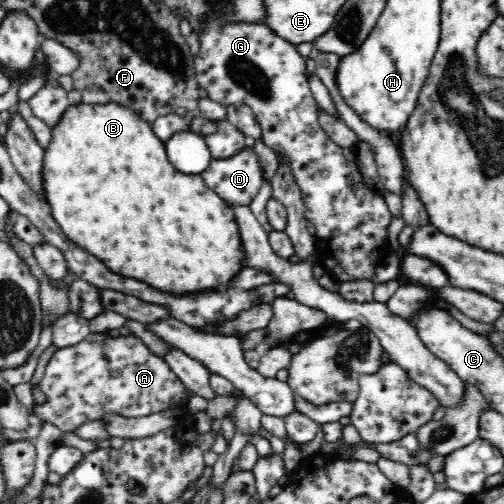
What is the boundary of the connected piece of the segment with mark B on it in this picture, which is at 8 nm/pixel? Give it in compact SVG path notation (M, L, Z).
M110 101L106 104L86 104L78 103L70 105L60 117L58 124L51 128L51 139L48 148L45 148L42 167L42 186L44 186L45 202L49 204L51 216L62 228L65 235L80 248L84 248L90 254L98 256L112 272L132 276L136 280L148 282L150 286L164 290L164 292L174 292L176 294L188 294L188 292L198 292L204 288L220 288L220 286L230 286L231 280L243 268L244 251L242 251L242 239L238 229L235 215L230 206L216 192L208 188L201 175L190 175L176 170L176 167L168 161L166 145L160 137L154 134L148 121L142 120L132 109Z

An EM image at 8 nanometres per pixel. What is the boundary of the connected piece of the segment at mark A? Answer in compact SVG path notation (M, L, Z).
M100 332L91 333L78 344L57 349L49 359L38 385L46 394L47 401L41 405L34 404L32 414L39 420L51 422L62 433L74 431L88 420L102 421L102 416L108 414L134 418L167 411L170 406L186 398L187 389L170 365L162 357L152 353L139 337L132 334L112 337L108 333Z

